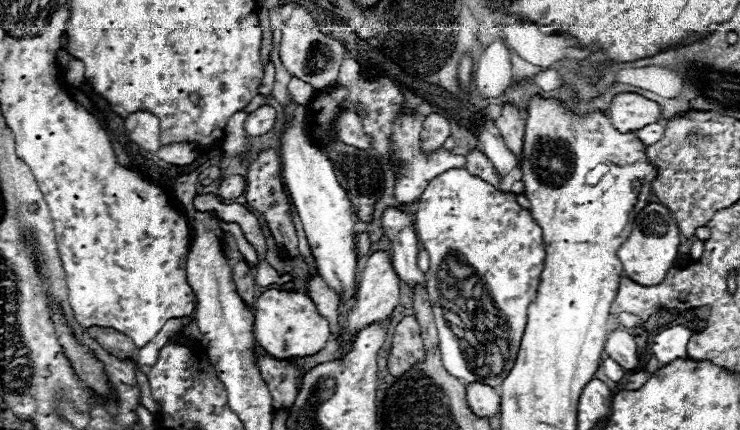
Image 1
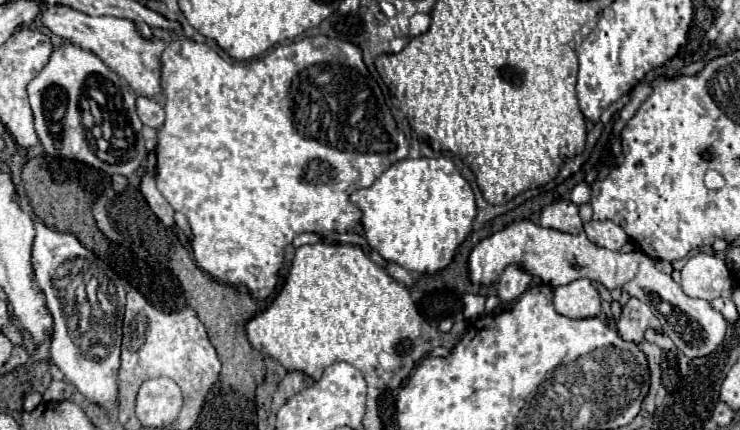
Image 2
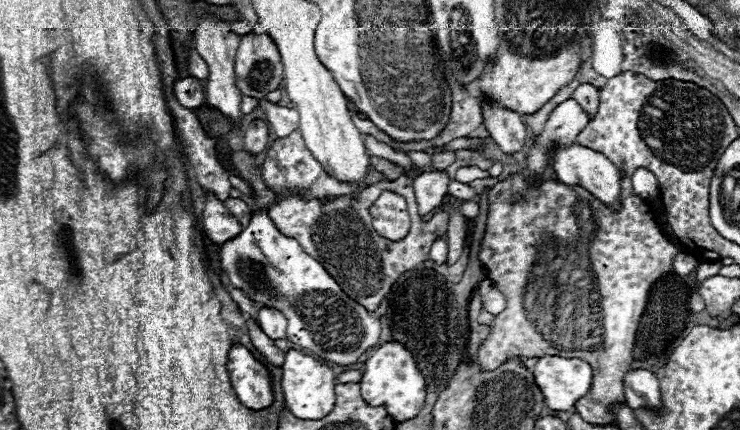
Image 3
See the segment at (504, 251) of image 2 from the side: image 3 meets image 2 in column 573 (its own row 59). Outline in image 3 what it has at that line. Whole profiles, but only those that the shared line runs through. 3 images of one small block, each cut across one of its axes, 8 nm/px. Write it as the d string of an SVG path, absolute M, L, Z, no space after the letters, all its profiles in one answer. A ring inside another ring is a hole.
M246 34L240 38L236 60L236 88L242 96L266 98L282 82L282 60L268 34Z

